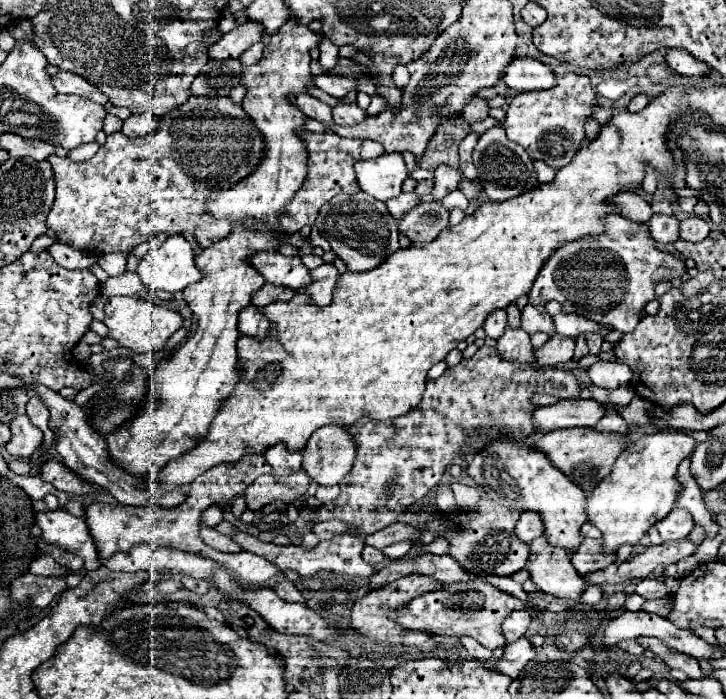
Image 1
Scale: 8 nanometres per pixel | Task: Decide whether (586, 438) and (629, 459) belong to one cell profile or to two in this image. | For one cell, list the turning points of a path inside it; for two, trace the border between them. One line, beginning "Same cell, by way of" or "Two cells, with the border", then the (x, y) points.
Two cells, with the border (587, 494), (590, 494), (600, 481), (610, 476), (616, 459), (626, 449), (631, 440)

